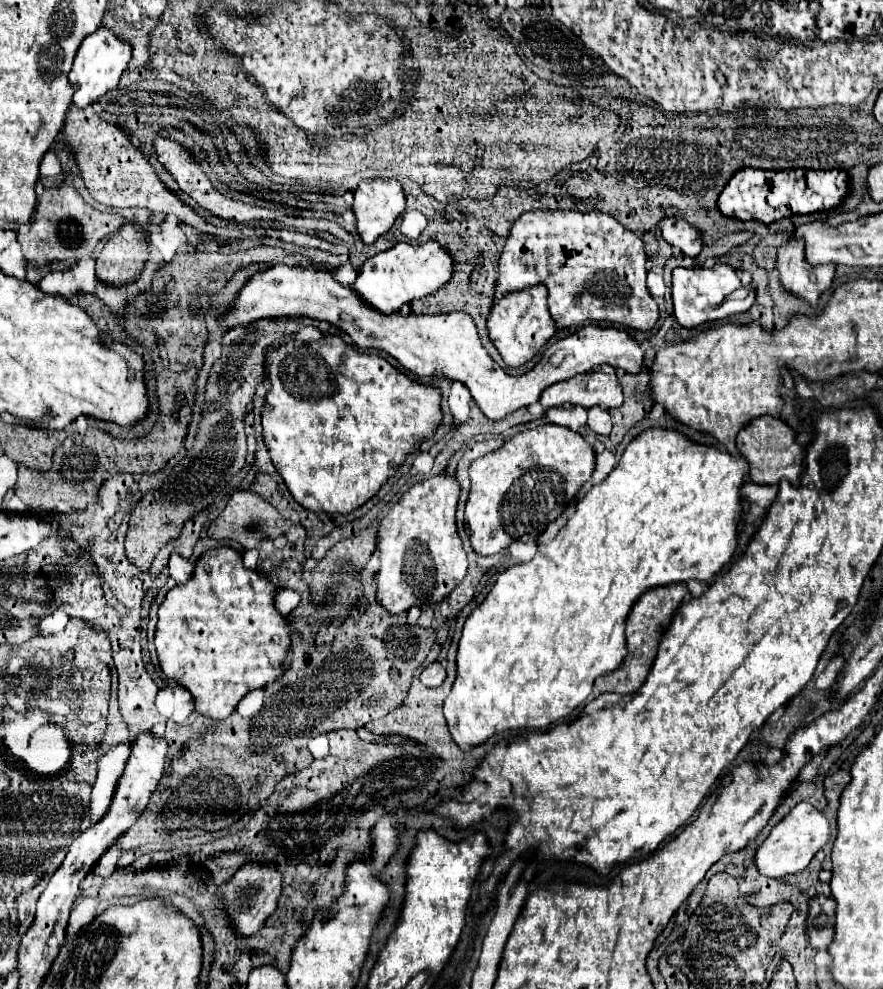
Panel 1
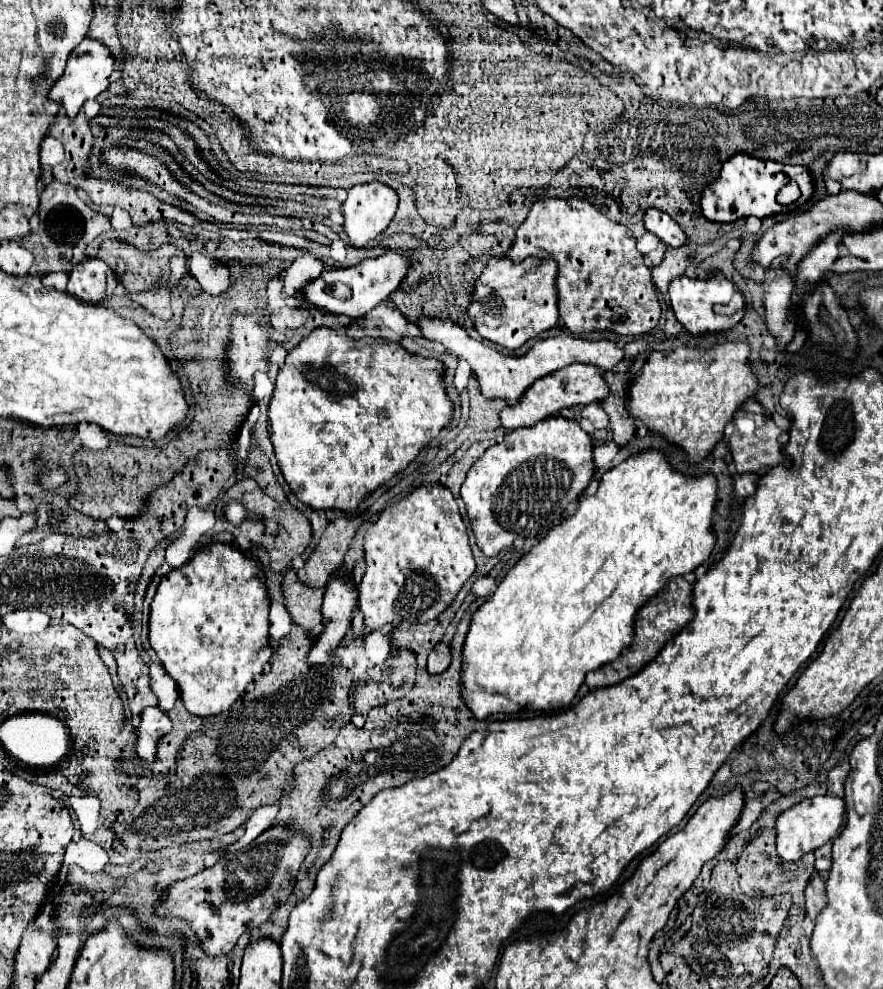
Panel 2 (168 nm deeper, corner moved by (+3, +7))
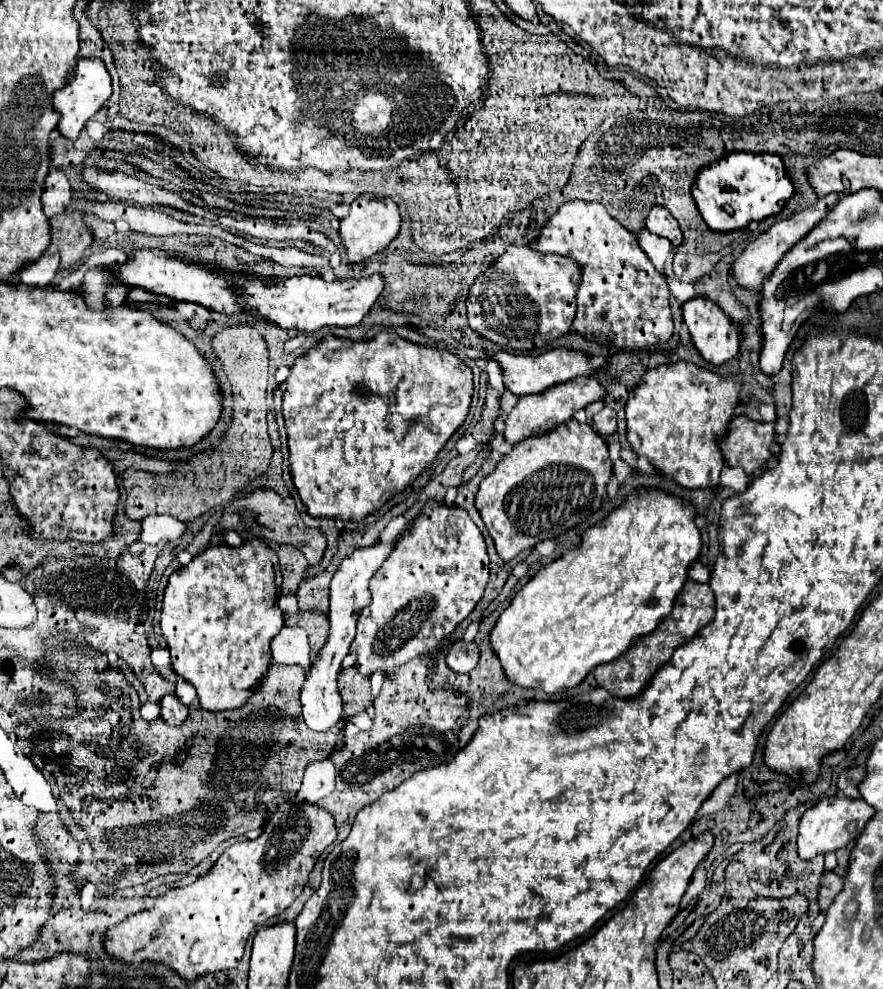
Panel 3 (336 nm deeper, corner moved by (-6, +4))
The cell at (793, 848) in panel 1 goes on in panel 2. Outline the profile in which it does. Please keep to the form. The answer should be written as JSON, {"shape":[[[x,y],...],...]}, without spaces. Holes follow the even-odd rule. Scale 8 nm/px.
{"shape":[[[822,795],[822,797],[812,797],[804,799],[798,805],[786,809],[778,819],[776,819],[776,851],[782,861],[798,861],[810,851],[816,851],[824,843],[828,843],[840,829],[842,825],[842,815],[844,815],[844,801],[832,795]]]}

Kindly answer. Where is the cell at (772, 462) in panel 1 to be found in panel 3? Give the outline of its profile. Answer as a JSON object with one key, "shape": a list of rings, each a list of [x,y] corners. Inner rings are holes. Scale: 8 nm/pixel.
{"shape":[[[735,416],[729,422],[727,434],[719,440],[719,448],[721,448],[725,464],[727,466],[741,466],[749,476],[753,472],[761,470],[771,458],[771,444],[775,442],[773,426],[775,426],[775,422],[757,422],[757,420],[745,418],[745,416]]]}

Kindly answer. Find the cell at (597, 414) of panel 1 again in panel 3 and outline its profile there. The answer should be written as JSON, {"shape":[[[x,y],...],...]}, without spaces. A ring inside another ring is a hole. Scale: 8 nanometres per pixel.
{"shape":[[[605,406],[599,414],[593,416],[593,422],[595,422],[597,432],[599,432],[603,438],[607,438],[607,436],[611,436],[611,434],[617,432],[617,418],[615,418],[615,412],[613,412],[611,408],[607,408],[607,406]]]}

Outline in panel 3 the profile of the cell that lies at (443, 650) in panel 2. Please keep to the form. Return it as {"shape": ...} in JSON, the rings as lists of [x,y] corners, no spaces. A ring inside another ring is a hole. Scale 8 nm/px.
{"shape":[[[459,640],[449,648],[447,666],[455,672],[471,672],[479,662],[479,646],[477,642]]]}

